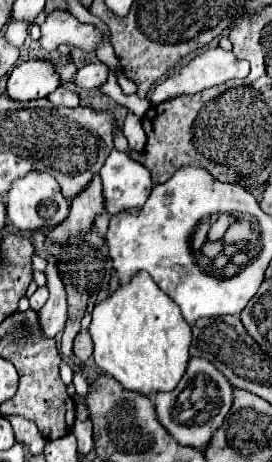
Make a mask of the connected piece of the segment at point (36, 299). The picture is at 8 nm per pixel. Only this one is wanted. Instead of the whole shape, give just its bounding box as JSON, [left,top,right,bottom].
[29,287,49,311]

